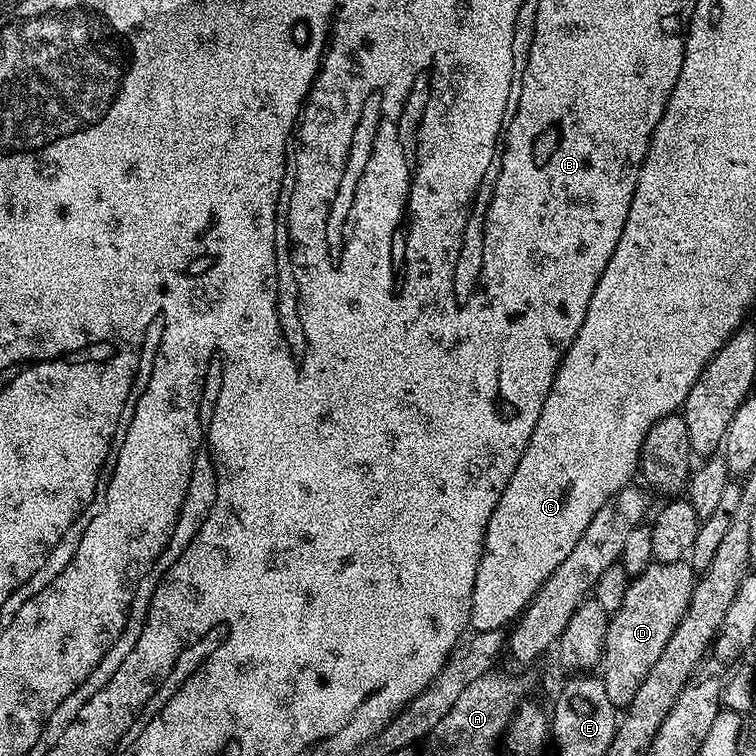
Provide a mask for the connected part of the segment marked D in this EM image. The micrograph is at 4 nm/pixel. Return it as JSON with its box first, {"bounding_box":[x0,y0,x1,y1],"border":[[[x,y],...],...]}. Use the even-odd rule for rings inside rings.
{"bounding_box":[602,560,697,709],"border":[[[684,560],[669,564],[653,562],[646,570],[642,570],[642,574],[629,579],[622,606],[611,613],[608,621],[602,661],[606,698],[610,698],[616,709],[628,707],[634,694],[638,694],[638,686],[642,686],[642,678],[650,674],[650,666],[658,662],[666,642],[670,642],[670,634],[674,634],[678,622],[682,622],[682,614],[686,614],[686,606],[697,579],[691,563]]]}

